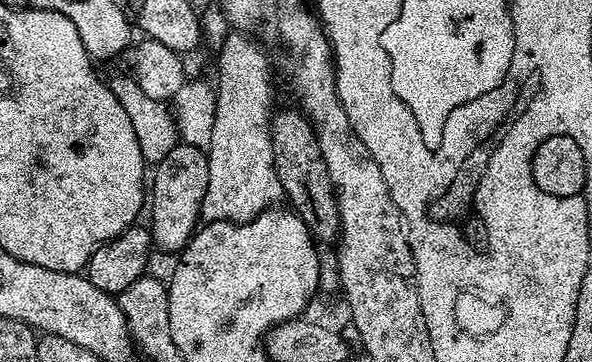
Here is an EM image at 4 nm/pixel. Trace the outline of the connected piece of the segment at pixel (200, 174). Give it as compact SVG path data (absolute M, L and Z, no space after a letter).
M178 143L165 159L154 166L155 178L149 181L149 228L156 250L178 254L194 237L201 221L205 191L209 187L211 168L207 159L208 154L204 150Z

